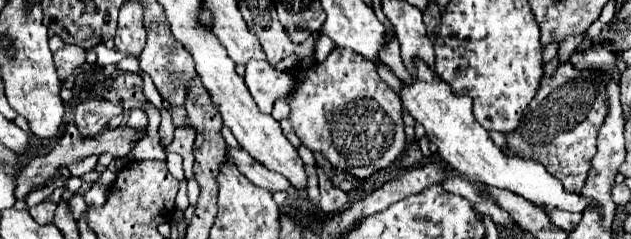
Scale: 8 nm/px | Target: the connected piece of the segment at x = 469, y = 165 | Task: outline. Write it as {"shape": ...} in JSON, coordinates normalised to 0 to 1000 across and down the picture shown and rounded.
{"shape":[[[661,259],[661,326],[655,335],[655,351],[648,368],[639,360],[635,418],[648,477],[674,527],[677,577],[693,611],[699,661],[740,753],[807,795],[819,820],[829,820],[861,887],[873,887],[876,870],[895,887],[927,887],[933,862],[946,862],[946,845],[940,845],[937,828],[899,803],[892,770],[864,711],[864,695],[845,669],[797,644],[797,628],[781,603],[772,544],[753,502],[746,410],[724,410],[721,393],[715,393],[705,343],[699,343],[699,326],[693,326],[689,301],[683,301],[670,259]]]}

